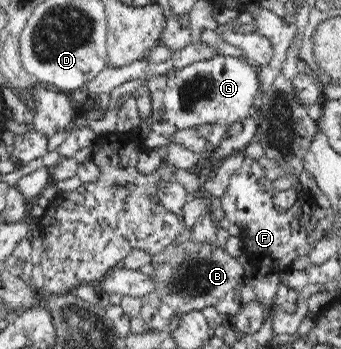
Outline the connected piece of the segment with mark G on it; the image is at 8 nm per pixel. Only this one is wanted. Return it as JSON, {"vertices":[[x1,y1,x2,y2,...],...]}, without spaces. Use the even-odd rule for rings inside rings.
{"vertices":[[227,50,214,56,211,60,202,60,185,66,185,68,168,70,164,74,153,74,144,81,151,97,151,125,150,132,144,140,147,150,157,150,174,142,174,134,179,129,196,129,198,125,205,123,217,123,230,125,242,121,254,114,256,94,259,92,258,71,256,66,247,59,241,58,238,53]]}

